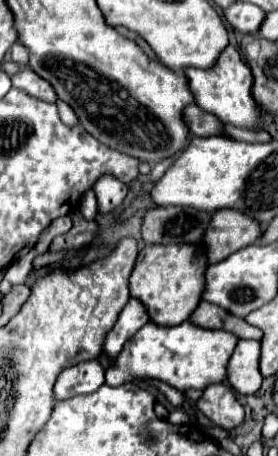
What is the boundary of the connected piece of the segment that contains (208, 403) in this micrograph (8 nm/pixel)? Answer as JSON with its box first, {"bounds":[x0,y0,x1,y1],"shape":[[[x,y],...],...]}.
{"bounds":[197,384,245,430],"shape":[[[211,384],[205,388],[197,408],[219,428],[233,430],[245,422],[245,410],[237,402],[233,390],[227,384]]]}

